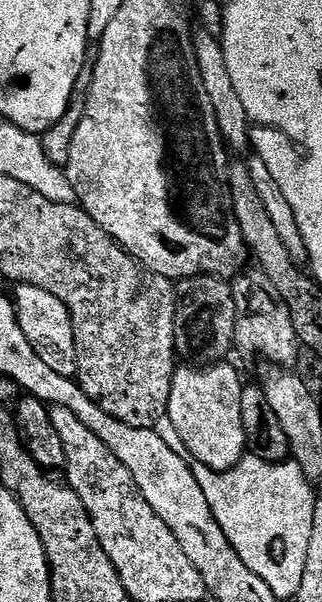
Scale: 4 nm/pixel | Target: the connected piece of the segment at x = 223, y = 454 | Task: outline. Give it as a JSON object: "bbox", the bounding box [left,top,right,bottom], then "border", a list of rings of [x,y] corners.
{"bbox":[167,363,248,472],"border":[[[227,363],[176,367],[167,407],[167,416],[173,422],[173,430],[177,430],[181,442],[185,442],[187,456],[215,472],[229,470],[248,451],[241,422],[241,394],[245,384],[239,381],[238,370]]]}

